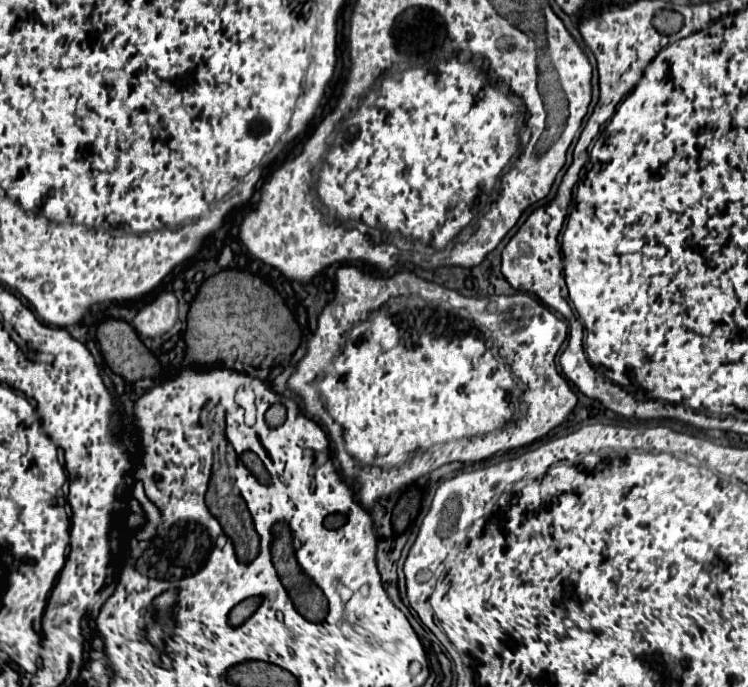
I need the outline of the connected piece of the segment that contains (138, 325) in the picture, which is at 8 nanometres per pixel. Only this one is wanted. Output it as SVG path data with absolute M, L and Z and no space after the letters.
M172 293L158 295L148 307L140 309L132 325L144 339L154 339L168 333L178 319L178 301Z

